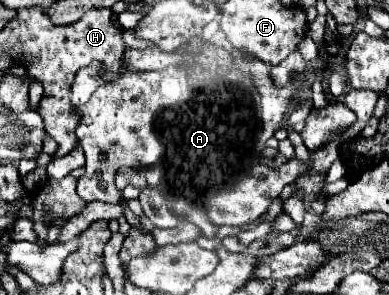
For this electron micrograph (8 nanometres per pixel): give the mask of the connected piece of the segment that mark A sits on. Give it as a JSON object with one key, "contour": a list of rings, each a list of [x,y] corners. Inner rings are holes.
{"contour":[[[170,66],[158,72],[138,72],[130,76],[120,76],[120,86],[116,86],[114,78],[114,86],[110,82],[98,88],[86,104],[78,106],[78,112],[80,124],[76,128],[76,138],[86,154],[86,172],[82,178],[78,178],[78,196],[86,202],[100,200],[106,204],[118,204],[123,196],[122,191],[114,184],[114,176],[122,166],[150,168],[152,164],[158,164],[164,172],[168,190],[178,190],[172,194],[200,202],[208,190],[230,186],[240,174],[248,172],[254,164],[254,144],[260,126],[254,114],[254,102],[250,94],[236,84],[224,84],[224,90],[206,92],[194,88],[184,76],[184,72]]]}

